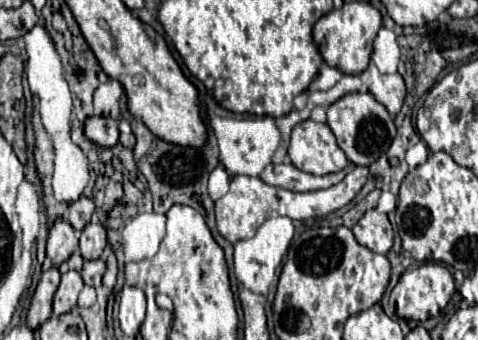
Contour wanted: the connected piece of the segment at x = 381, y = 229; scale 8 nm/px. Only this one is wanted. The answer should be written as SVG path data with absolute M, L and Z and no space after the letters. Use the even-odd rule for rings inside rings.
M376 209L366 211L364 217L352 227L352 231L356 241L374 253L386 255L392 247L392 225L388 217Z

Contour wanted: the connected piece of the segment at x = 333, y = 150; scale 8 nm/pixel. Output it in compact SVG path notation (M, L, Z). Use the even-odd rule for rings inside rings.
M310 119L292 129L288 157L292 159L294 167L312 175L330 175L342 171L350 163L344 151L338 147L330 127Z

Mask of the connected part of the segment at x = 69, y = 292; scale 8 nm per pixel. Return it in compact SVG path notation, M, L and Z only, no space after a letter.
M78 271L62 273L60 287L54 295L54 313L62 315L62 313L70 311L72 307L76 307L76 301L78 301L78 295L80 295L82 287L84 287L84 281L82 281Z

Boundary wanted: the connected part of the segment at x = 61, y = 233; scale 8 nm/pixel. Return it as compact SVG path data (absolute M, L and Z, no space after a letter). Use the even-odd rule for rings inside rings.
M58 217L48 233L48 245L46 245L48 257L56 267L60 267L76 251L76 247L78 247L78 241L74 237L72 225L62 217Z

